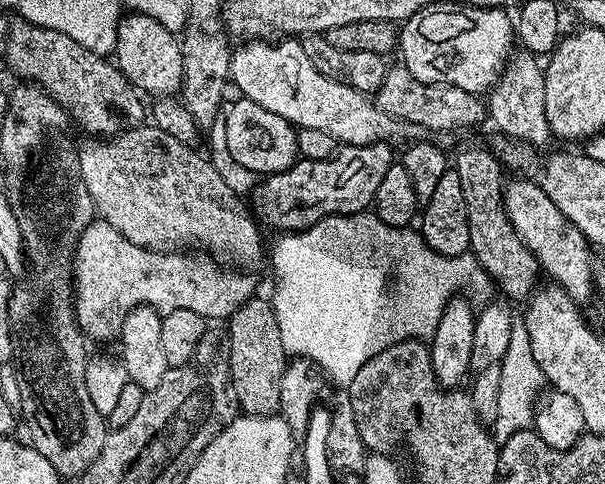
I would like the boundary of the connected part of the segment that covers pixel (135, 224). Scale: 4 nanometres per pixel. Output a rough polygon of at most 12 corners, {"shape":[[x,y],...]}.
{"shape":[[152,125],[77,152],[96,214],[140,247],[261,259],[221,168]]}

